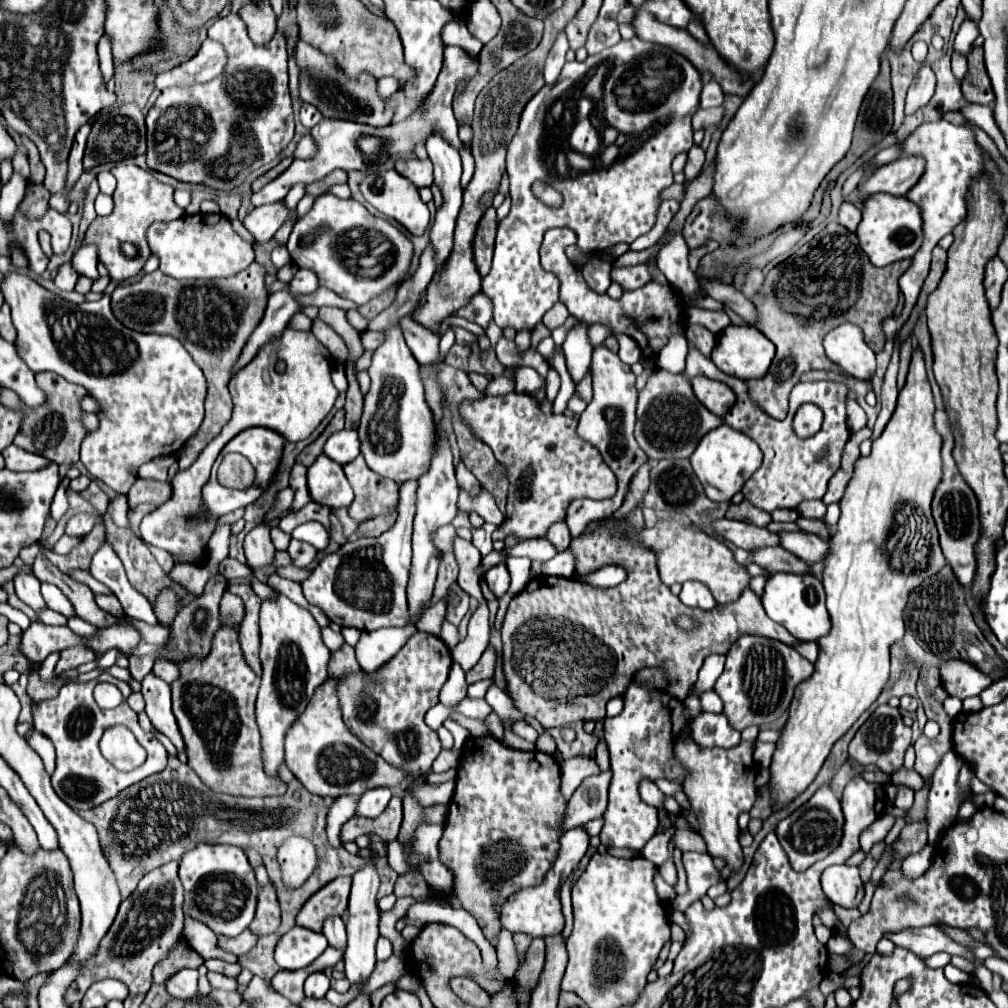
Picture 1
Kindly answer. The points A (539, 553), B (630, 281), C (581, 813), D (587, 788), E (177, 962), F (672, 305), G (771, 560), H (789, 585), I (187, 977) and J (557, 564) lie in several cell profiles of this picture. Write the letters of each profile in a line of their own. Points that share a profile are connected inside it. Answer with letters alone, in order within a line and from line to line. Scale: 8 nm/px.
A
B
C D
E
F
G
H
I
J

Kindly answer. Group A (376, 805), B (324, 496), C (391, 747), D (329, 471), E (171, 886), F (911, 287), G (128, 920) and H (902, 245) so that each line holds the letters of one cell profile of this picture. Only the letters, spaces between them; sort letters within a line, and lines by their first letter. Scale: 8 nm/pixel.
A
B D
C
E G
F
H

